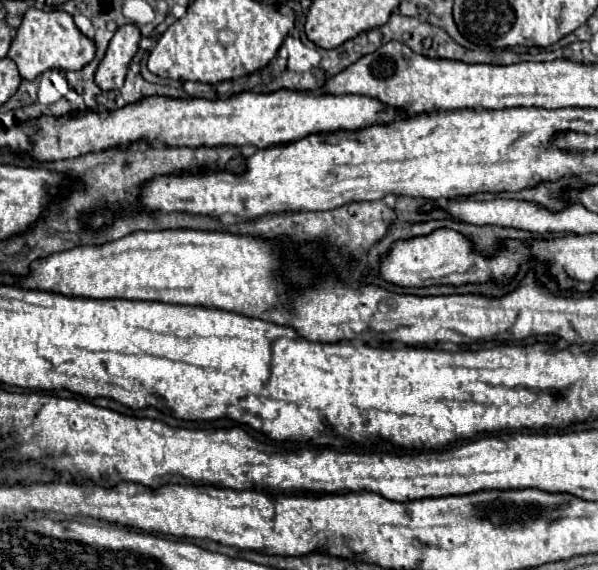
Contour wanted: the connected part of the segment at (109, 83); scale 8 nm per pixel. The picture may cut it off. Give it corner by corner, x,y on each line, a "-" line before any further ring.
123,25
115,31
109,49
105,53
105,59
99,63
99,69
95,73
95,83
103,91
119,89
123,85
129,63
139,49
139,39
141,33
137,25

